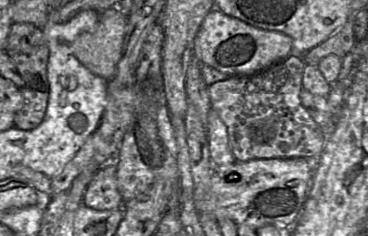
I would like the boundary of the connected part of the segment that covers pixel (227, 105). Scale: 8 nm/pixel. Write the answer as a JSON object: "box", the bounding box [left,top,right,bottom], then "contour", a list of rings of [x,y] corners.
{"box":[208,53,325,162],"contour":[[[291,53],[287,58],[256,74],[229,77],[208,86],[211,108],[227,127],[229,145],[236,162],[320,157],[325,135],[301,102],[305,66],[302,57]]]}

